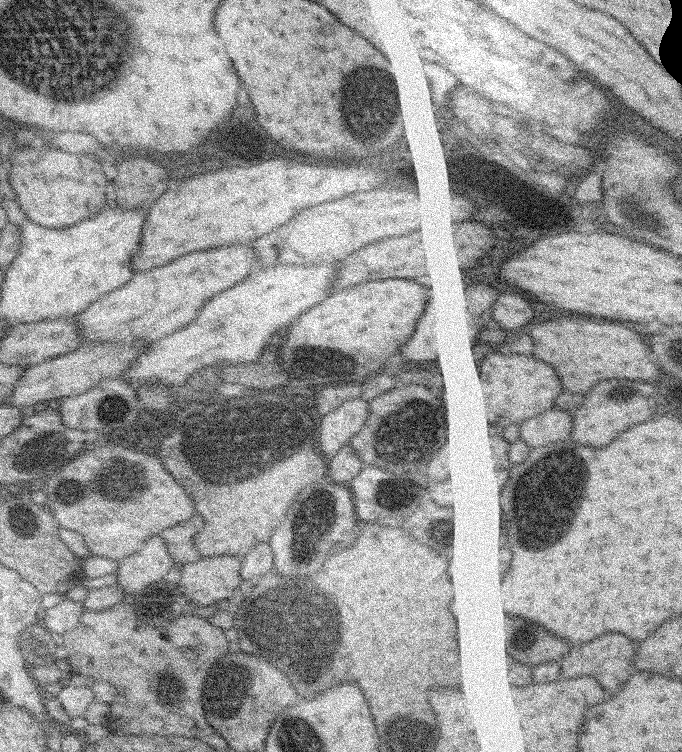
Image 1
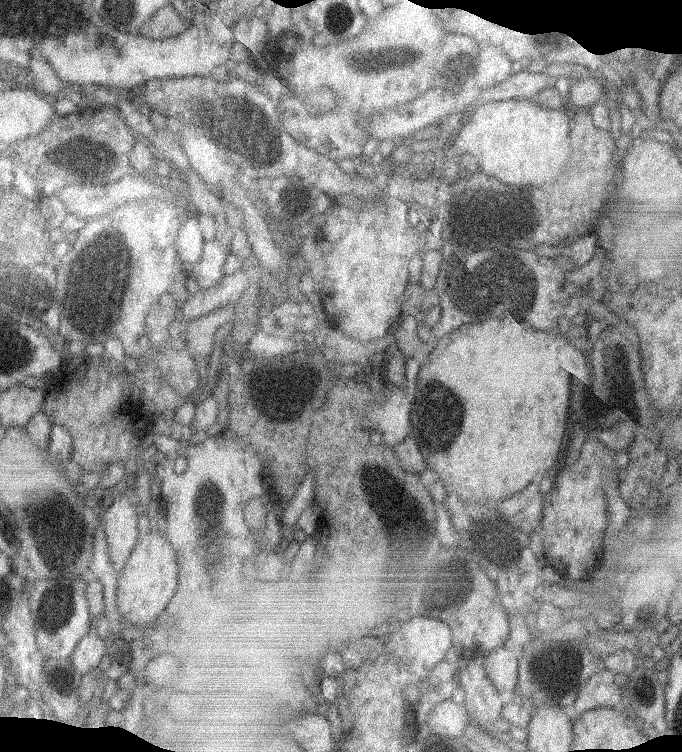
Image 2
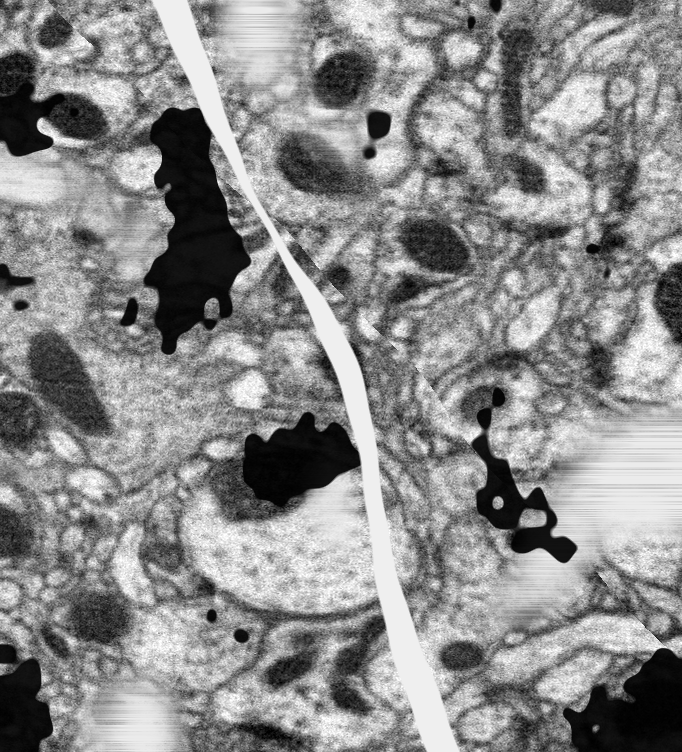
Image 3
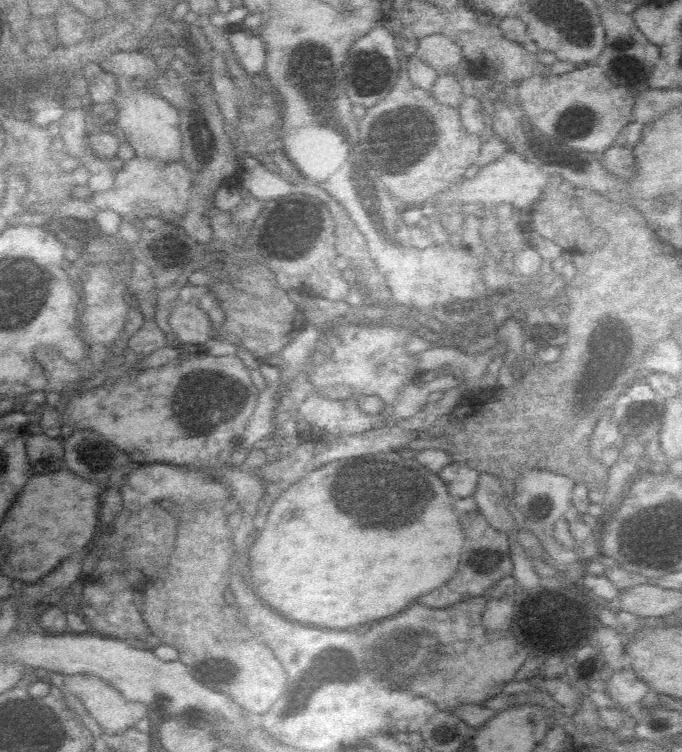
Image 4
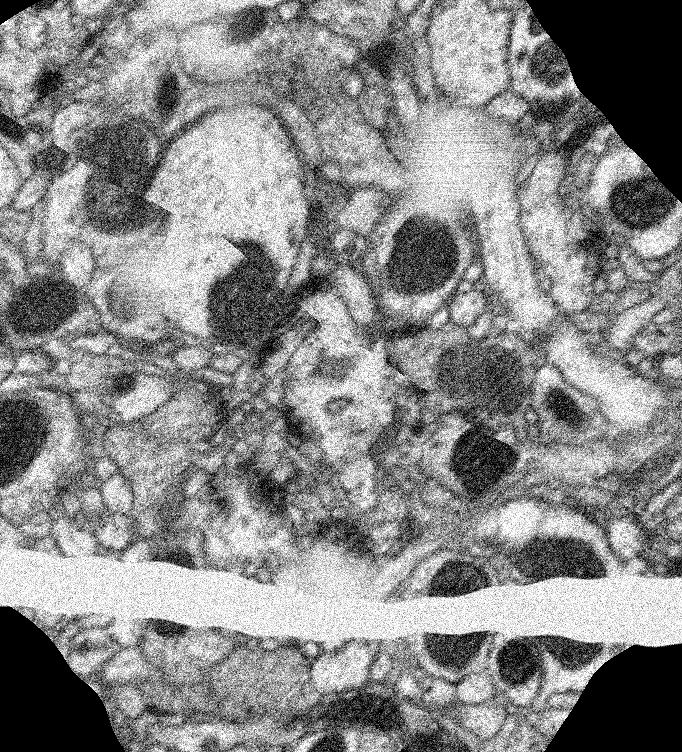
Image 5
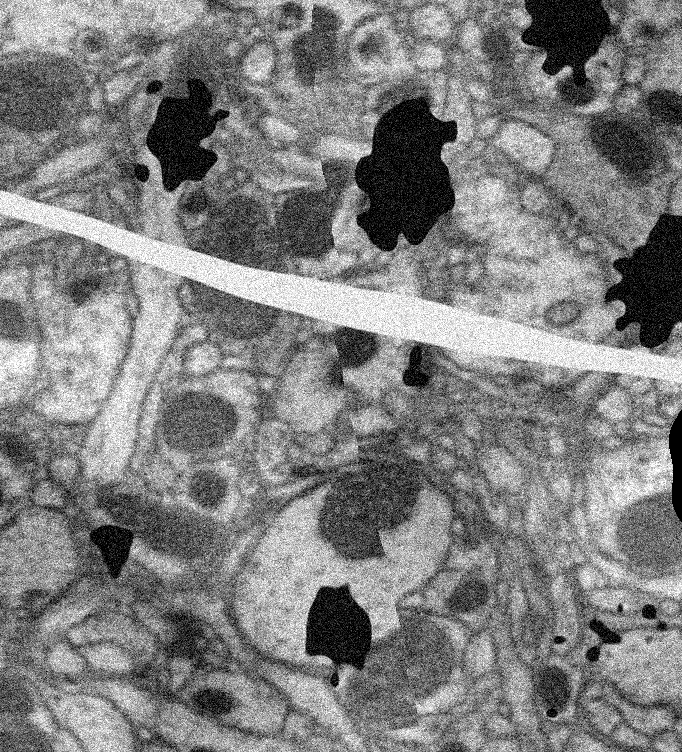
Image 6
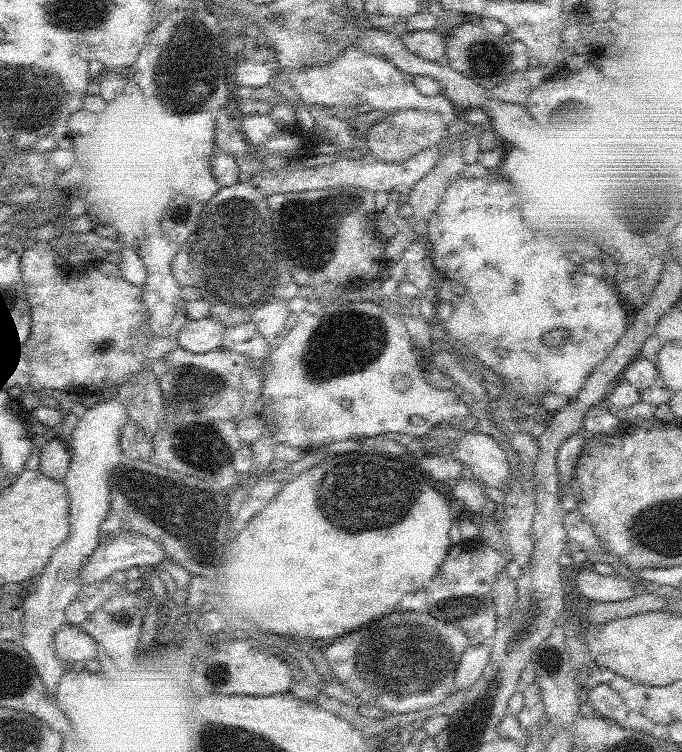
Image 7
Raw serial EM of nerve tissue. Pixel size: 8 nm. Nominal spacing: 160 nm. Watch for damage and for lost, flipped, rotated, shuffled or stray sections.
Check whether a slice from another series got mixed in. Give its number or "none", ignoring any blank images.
1

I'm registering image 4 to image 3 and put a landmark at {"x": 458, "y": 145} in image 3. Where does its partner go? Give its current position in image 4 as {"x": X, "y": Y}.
{"x": 251, "y": 136}

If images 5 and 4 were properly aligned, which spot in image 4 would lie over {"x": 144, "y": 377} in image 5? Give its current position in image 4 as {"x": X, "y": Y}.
{"x": 515, "y": 497}

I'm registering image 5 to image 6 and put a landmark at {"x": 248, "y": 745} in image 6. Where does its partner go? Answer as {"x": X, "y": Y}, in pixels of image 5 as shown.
{"x": 191, "y": 19}

